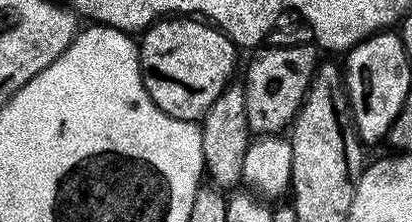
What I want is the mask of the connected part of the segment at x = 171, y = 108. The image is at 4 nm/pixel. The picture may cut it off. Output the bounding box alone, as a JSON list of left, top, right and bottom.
[137,16,237,123]

